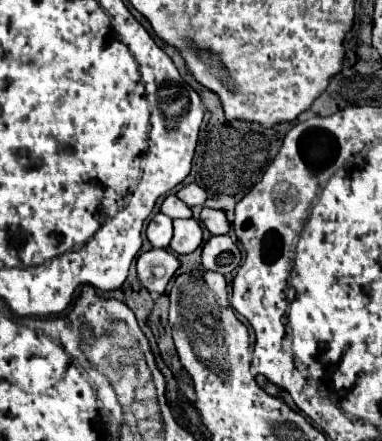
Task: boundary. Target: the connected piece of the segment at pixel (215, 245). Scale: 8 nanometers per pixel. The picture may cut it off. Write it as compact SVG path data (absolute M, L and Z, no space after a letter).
M211 236L203 246L203 266L219 274L231 274L241 264L241 250L229 236Z

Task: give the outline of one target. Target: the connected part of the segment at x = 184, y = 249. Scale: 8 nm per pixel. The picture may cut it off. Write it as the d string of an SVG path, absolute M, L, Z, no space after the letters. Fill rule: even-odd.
M189 218L189 220L173 220L173 226L175 226L175 236L171 240L173 252L191 254L201 246L203 230L193 218Z

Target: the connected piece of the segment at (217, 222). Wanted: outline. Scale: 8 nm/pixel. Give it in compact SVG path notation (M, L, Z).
M203 208L201 222L207 226L207 230L211 234L227 234L229 228L231 228L227 218L225 218L225 212L215 210L215 208Z

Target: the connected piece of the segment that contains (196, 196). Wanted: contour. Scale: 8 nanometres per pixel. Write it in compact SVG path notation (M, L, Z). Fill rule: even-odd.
M187 184L187 186L183 186L183 188L177 192L177 196L179 196L187 206L203 206L205 200L207 200L207 192L205 192L201 186L197 186L197 184Z

